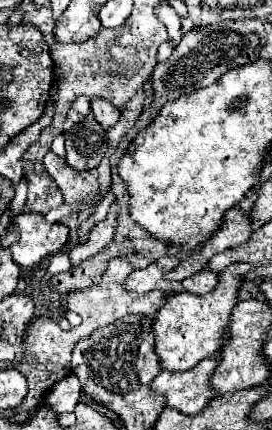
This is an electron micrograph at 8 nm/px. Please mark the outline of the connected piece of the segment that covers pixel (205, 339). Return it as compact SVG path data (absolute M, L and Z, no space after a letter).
M239 262L219 272L217 288L205 296L193 296L189 292L167 296L167 304L157 312L153 324L153 332L157 340L157 356L161 360L163 370L183 372L193 368L201 360L217 356L221 352L223 344L227 344L229 340L229 320L237 304L239 288L249 272L253 272L253 266L247 262Z

